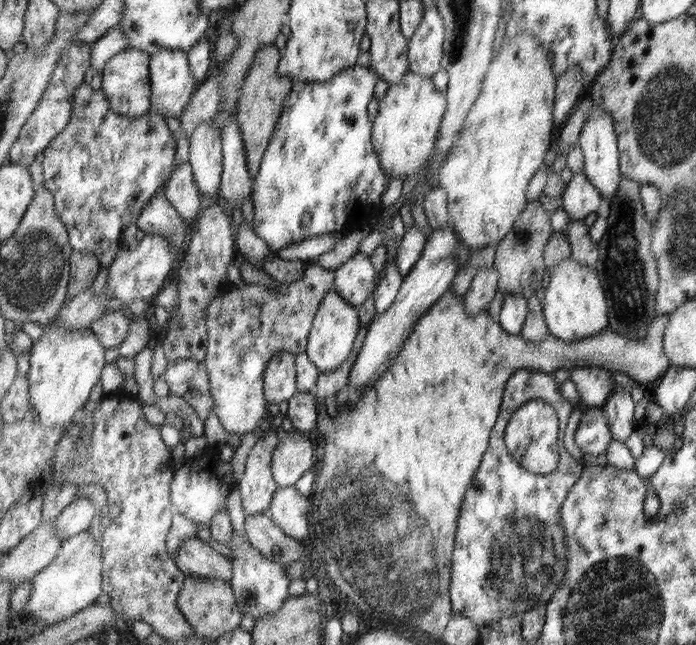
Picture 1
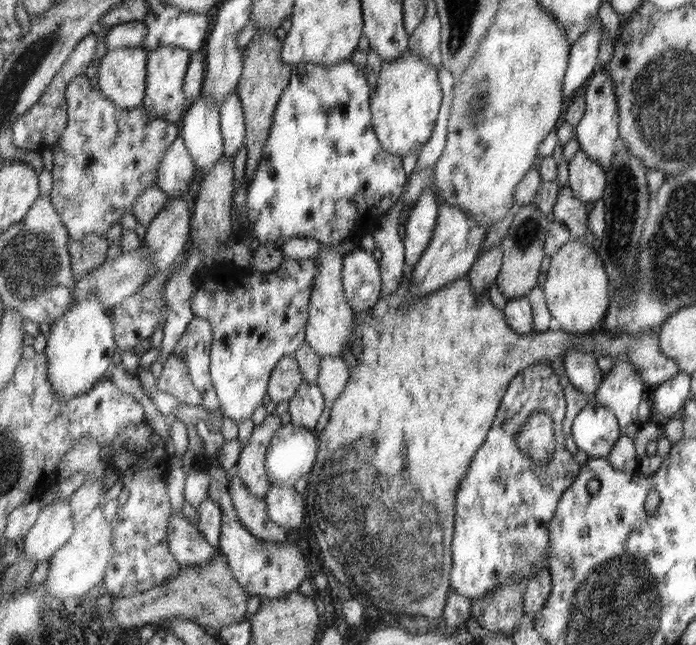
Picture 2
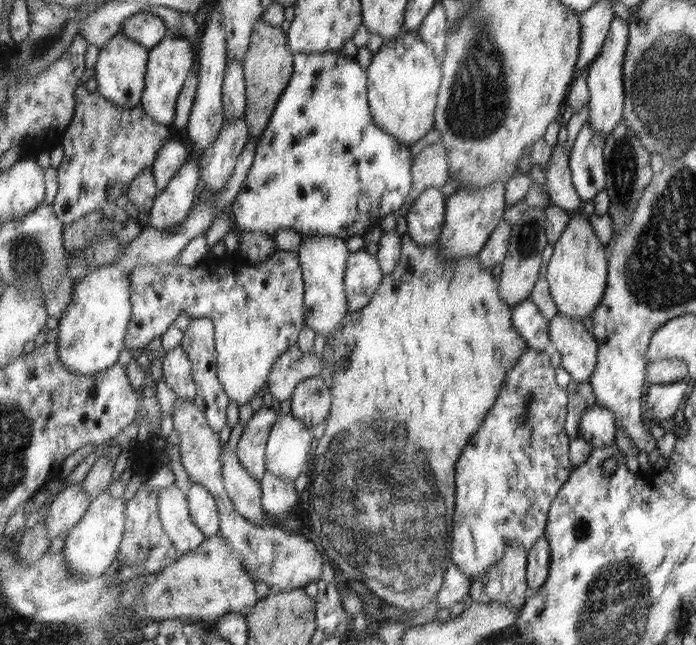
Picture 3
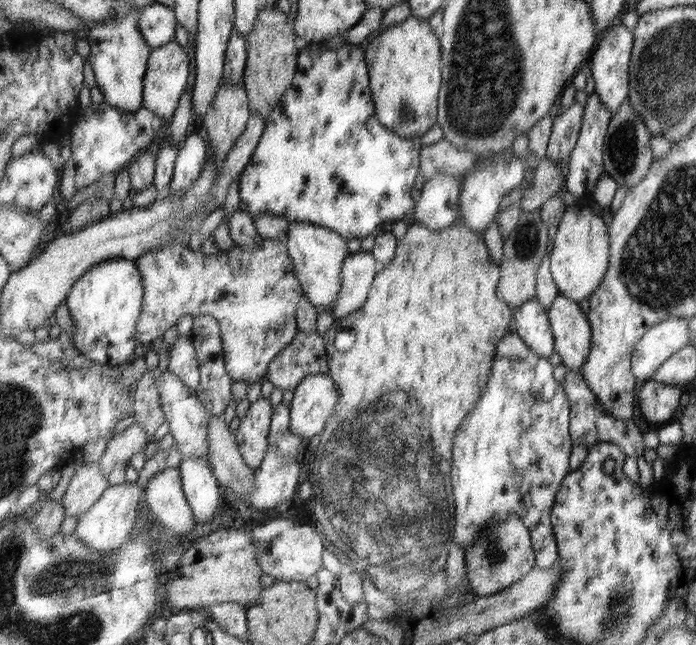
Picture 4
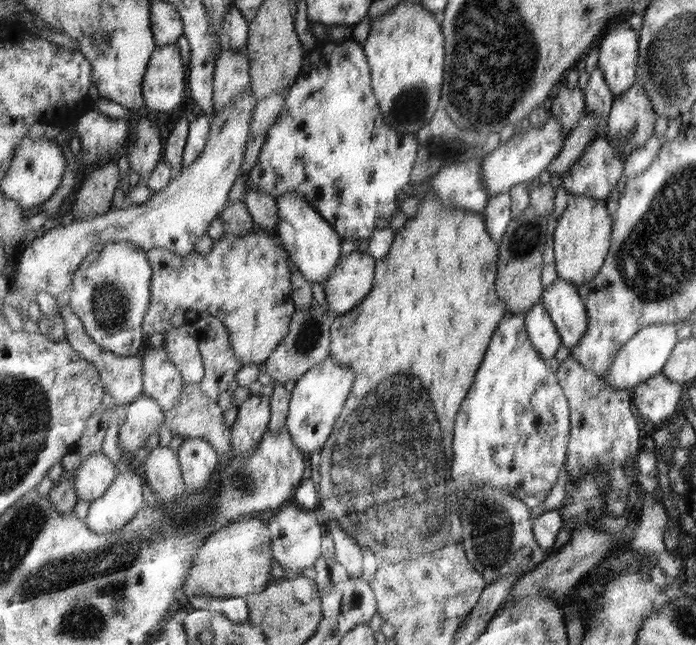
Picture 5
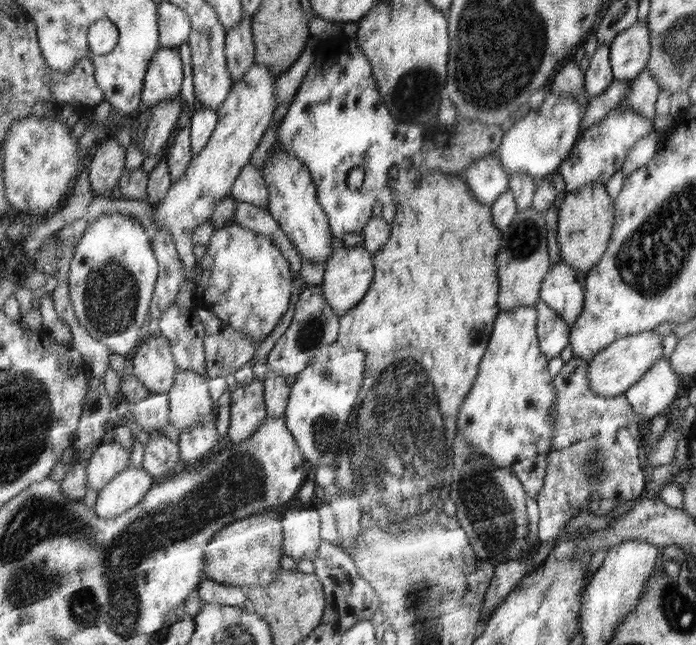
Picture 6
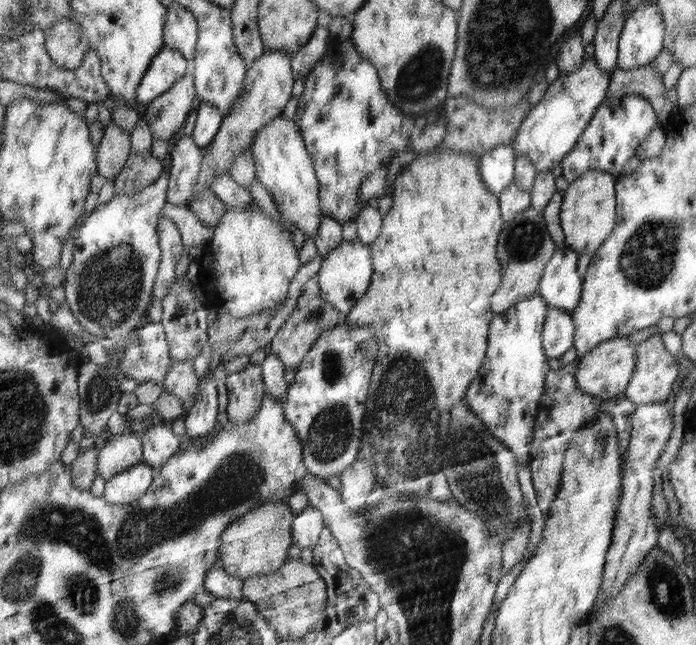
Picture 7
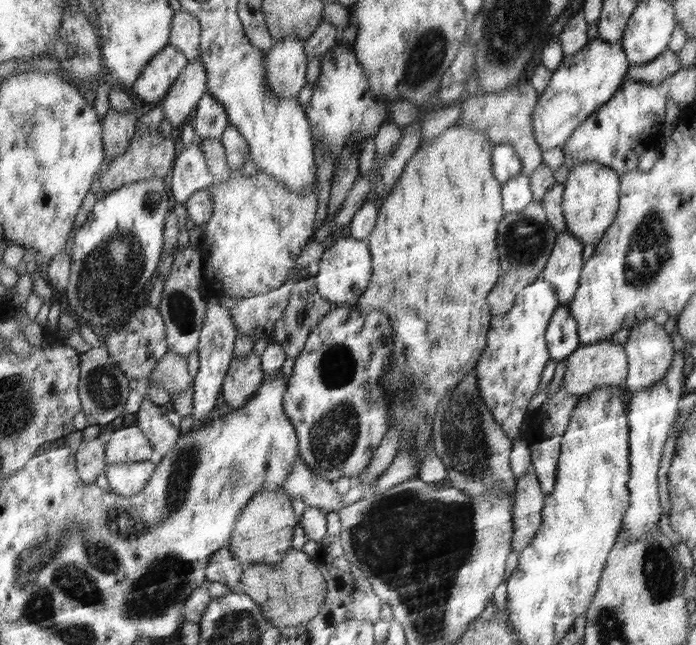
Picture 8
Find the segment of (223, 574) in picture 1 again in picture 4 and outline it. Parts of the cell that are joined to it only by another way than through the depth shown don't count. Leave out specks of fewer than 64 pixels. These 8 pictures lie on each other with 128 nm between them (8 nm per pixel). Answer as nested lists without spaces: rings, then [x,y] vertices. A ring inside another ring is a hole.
[[[179,466],[168,467],[151,477],[145,486],[147,490],[145,501],[151,506],[153,516],[163,523],[165,527],[169,528],[178,538],[190,533],[195,528],[195,524],[197,524],[195,513],[193,513],[193,509],[183,490],[180,474]]]

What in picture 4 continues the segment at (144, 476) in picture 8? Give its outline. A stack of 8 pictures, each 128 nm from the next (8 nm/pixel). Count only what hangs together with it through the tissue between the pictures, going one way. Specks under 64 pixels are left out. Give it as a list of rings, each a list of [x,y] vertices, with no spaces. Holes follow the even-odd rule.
[[[127,481],[107,488],[99,502],[78,518],[75,535],[83,539],[89,545],[89,549],[99,551],[99,554],[109,551],[119,552],[119,548],[127,543],[133,530],[137,528],[139,504],[145,500],[146,492],[146,487]]]

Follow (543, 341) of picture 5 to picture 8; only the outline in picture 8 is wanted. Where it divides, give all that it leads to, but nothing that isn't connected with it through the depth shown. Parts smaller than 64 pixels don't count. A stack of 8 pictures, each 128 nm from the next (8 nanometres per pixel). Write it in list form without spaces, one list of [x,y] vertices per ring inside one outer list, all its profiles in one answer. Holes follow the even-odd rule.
[[[558,308],[546,332],[550,356],[556,362],[566,362],[581,346],[578,321],[571,315],[570,308]]]

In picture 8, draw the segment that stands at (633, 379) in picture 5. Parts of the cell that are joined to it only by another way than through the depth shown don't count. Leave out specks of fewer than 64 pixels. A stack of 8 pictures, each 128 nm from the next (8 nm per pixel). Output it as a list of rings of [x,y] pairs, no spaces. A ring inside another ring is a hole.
[[[613,340],[582,346],[565,362],[566,371],[562,385],[569,394],[577,396],[589,394],[599,387],[624,386],[629,375],[629,364],[626,349]]]

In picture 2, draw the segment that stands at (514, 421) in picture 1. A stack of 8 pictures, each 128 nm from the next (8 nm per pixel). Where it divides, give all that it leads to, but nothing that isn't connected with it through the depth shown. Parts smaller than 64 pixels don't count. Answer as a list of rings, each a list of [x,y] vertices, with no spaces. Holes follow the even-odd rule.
[[[537,412],[530,416],[530,422],[523,428],[517,443],[521,453],[537,461],[549,461],[557,449],[554,421],[549,414]]]

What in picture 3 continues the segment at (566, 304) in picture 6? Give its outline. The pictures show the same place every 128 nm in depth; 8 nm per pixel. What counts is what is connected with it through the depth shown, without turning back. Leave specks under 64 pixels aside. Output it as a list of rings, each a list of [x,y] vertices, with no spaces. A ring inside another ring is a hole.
[[[557,314],[550,321],[552,346],[562,355],[562,366],[578,383],[590,382],[598,364],[599,342],[582,320]]]

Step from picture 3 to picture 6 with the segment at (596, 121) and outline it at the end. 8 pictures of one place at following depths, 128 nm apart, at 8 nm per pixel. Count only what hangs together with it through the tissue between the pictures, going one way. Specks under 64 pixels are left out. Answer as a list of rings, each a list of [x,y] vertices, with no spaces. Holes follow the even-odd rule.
[[[648,19],[639,20],[611,42],[614,79],[635,79],[651,58],[651,31]]]

